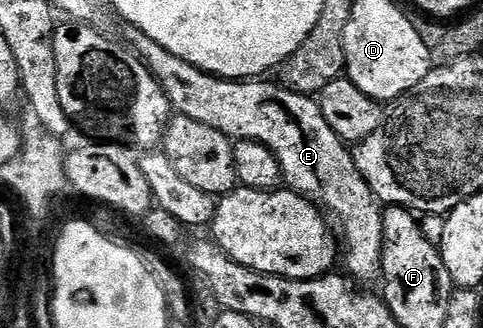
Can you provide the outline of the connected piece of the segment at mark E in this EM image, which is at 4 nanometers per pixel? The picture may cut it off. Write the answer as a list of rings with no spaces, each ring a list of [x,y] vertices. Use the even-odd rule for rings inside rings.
[[[123,26],[122,35],[132,45],[140,60],[141,66],[150,72],[151,77],[160,84],[163,93],[168,97],[171,108],[184,117],[192,117],[192,121],[200,121],[200,125],[210,125],[220,133],[224,133],[232,141],[256,141],[264,145],[276,157],[282,170],[285,186],[303,195],[315,207],[321,209],[327,216],[339,215],[336,231],[340,236],[341,246],[346,255],[346,267],[349,278],[359,284],[367,285],[379,278],[382,269],[382,212],[379,200],[375,199],[368,181],[356,169],[351,148],[342,142],[334,130],[324,121],[322,104],[317,98],[290,91],[289,88],[266,81],[235,81],[220,79],[193,67],[190,63],[168,53],[162,45],[156,45],[152,37],[148,37],[140,29]]]

